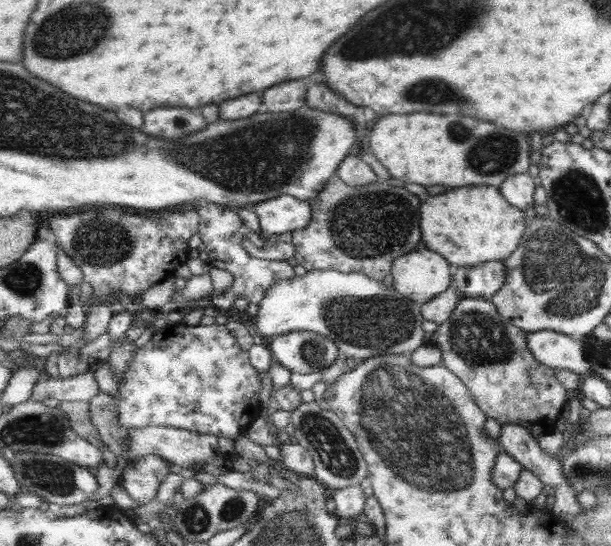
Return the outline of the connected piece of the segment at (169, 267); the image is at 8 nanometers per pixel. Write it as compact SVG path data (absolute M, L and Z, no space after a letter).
M83 207L71 215L51 218L48 227L57 245L73 257L83 269L84 281L91 285L93 294L101 303L113 291L121 291L125 301L135 299L156 283L173 276L179 265L189 261L189 241L193 239L193 235L198 234L200 216L196 211L187 211L185 207L177 210L153 211L151 215L147 215L145 211L129 213L119 207Z

